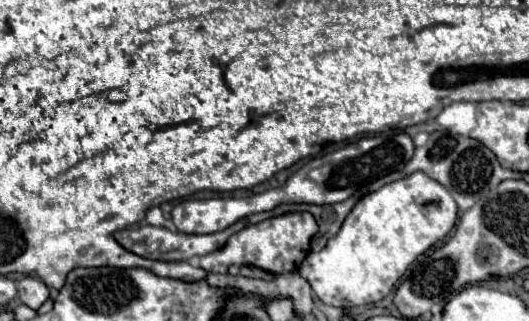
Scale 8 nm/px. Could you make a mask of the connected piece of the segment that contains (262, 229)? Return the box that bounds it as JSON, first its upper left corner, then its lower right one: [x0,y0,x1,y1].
[199,213,317,275]

